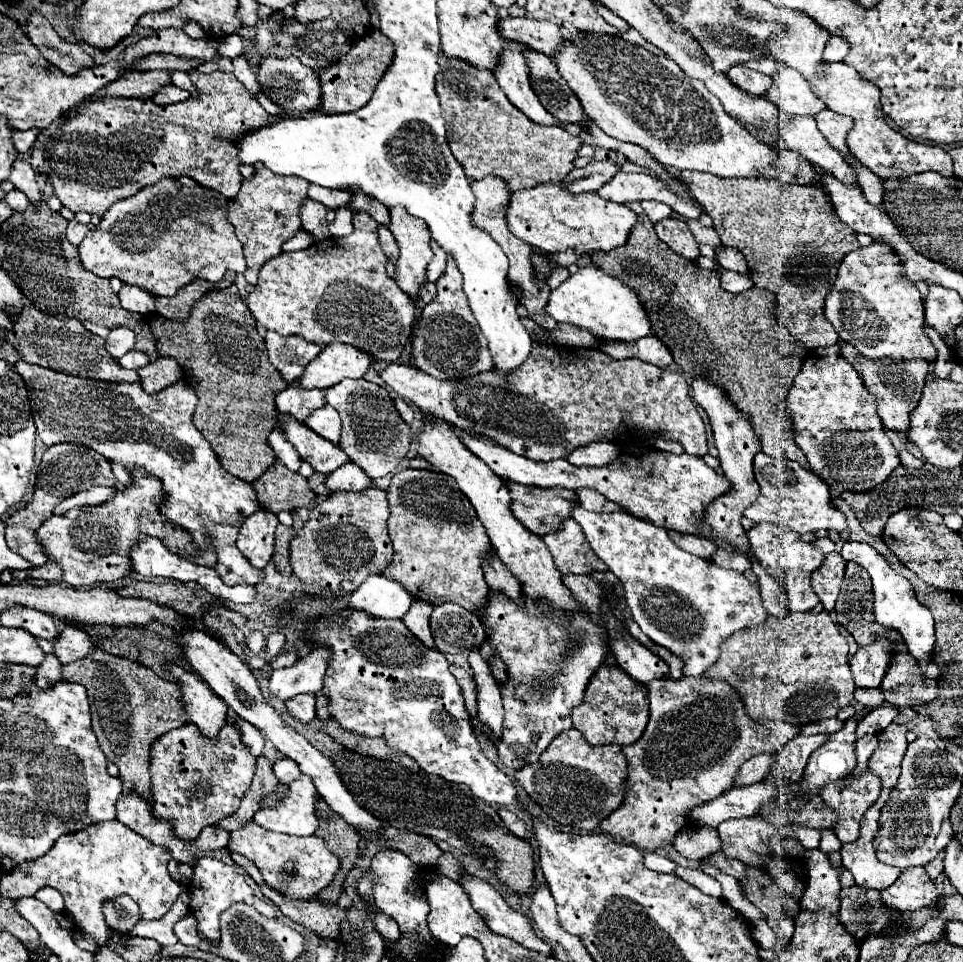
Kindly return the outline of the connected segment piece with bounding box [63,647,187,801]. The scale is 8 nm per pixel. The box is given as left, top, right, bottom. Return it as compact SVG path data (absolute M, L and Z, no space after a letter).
M95 647L85 659L63 665L63 679L85 685L93 713L93 733L97 735L107 759L119 767L123 793L135 789L151 801L149 747L165 731L187 723L183 709L179 709L177 685L161 679L157 673L135 661L115 657L99 647Z

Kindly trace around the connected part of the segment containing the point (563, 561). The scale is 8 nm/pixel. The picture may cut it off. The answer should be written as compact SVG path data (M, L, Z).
M565 519L563 529L559 533L545 535L543 541L563 575L607 571L607 567L603 567L601 561L595 557L595 553L591 553L587 539L583 539L583 533L573 519Z

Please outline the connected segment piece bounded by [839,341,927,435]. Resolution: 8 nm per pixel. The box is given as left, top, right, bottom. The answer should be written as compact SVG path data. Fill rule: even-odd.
M839 341L839 347L841 347L843 357L845 357L845 359L857 369L857 373L861 375L861 379L863 379L863 383L865 383L865 389L875 397L877 415L881 417L883 425L905 435L905 431L907 431L907 427L909 427L909 413L911 413L911 409L917 407L919 397L921 397L921 391L923 391L923 385L925 385L927 361L915 359L915 361L887 363L887 365L885 365L885 359L871 361L871 359L867 359L867 357L859 355L853 345L847 345L847 343L843 343L843 341Z

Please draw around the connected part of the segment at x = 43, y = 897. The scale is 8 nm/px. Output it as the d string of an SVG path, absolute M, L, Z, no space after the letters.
M43 887L43 889L39 889L39 893L35 893L35 899L43 901L53 911L59 911L59 913L63 911L63 897L61 897L61 893L57 889Z

